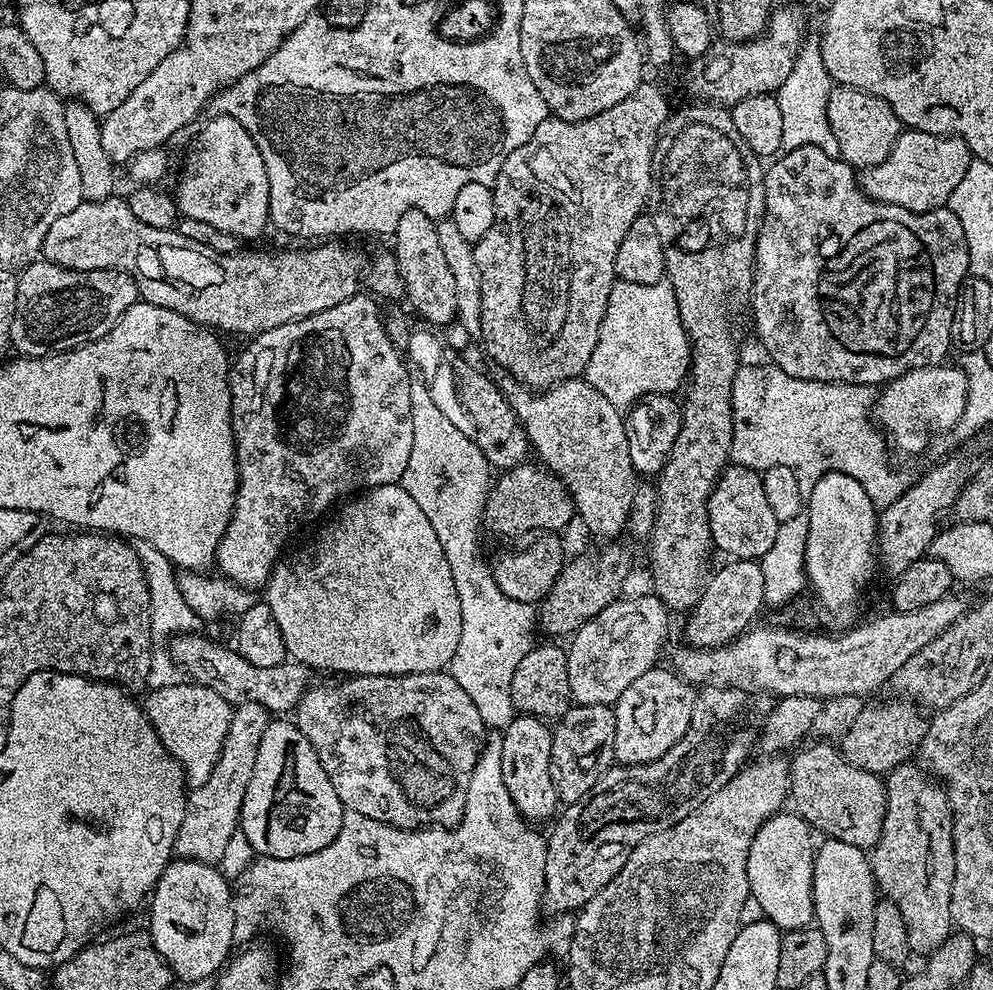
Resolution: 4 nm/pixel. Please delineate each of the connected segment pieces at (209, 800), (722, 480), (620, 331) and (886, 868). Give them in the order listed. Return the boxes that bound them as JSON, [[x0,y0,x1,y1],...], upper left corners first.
[[174,702,269,866],[708,463,782,561],[588,282,690,410],[870,762,956,958]]

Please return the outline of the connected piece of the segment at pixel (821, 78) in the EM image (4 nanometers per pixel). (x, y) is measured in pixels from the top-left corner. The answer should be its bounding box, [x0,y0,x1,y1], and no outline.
[776,35,836,150]

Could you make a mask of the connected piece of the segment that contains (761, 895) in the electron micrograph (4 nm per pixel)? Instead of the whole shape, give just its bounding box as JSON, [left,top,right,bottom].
[748,810,818,930]

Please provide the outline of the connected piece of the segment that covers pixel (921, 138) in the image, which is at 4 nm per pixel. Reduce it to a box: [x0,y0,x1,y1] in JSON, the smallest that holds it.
[867,130,973,212]

